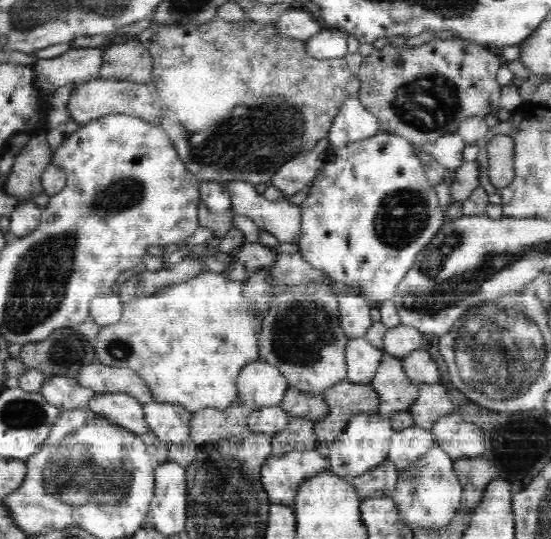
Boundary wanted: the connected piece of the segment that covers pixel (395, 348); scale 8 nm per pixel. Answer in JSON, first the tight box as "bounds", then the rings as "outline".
{"bounds":[383,324,423,359],"outline":[[[398,324],[385,333],[383,351],[397,359],[407,358],[415,350],[423,347],[422,339],[423,334],[415,327]]]}

